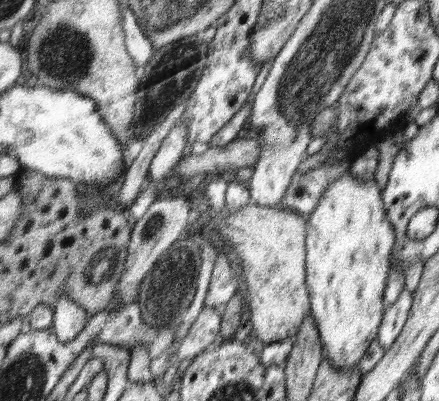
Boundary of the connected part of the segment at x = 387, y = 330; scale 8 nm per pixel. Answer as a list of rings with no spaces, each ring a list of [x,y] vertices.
[[[404,287],[396,301],[383,311],[383,321],[377,335],[378,343],[386,351],[392,347],[404,329],[413,302],[413,294]]]

